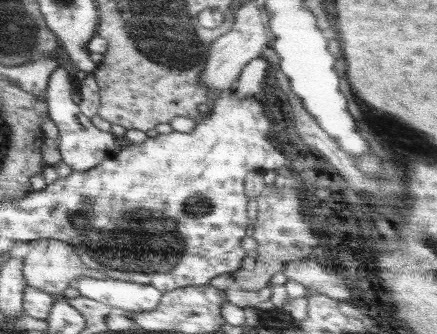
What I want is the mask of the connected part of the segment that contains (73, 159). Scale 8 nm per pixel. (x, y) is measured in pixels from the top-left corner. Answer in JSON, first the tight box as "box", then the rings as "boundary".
{"box":[45,66,124,171],"boundary":[[[58,66],[48,80],[45,98],[48,115],[59,130],[60,136],[57,140],[57,145],[62,157],[61,161],[67,164],[73,171],[85,171],[98,166],[104,160],[114,156],[124,142],[112,132],[98,130],[92,124],[90,118],[80,112],[78,104],[73,101],[71,81],[68,71]]]}

